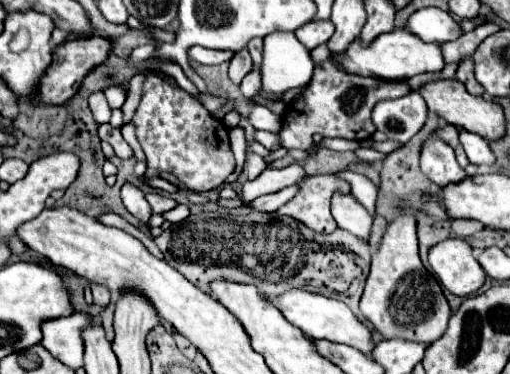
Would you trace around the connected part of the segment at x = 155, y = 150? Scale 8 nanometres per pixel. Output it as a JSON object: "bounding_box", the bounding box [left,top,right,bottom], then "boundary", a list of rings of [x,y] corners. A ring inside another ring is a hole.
{"bounding_box":[133,75,235,191],"boundary":[[[149,75],[143,85],[143,97],[135,111],[133,123],[137,127],[137,139],[141,143],[141,149],[147,157],[147,171],[145,177],[161,177],[167,175],[175,183],[191,189],[191,191],[209,191],[215,187],[221,187],[227,177],[235,171],[235,157],[229,143],[229,129],[225,123],[217,117],[213,117],[197,99],[183,99],[183,91],[177,87],[171,87],[167,81],[163,81],[157,75]]]}

